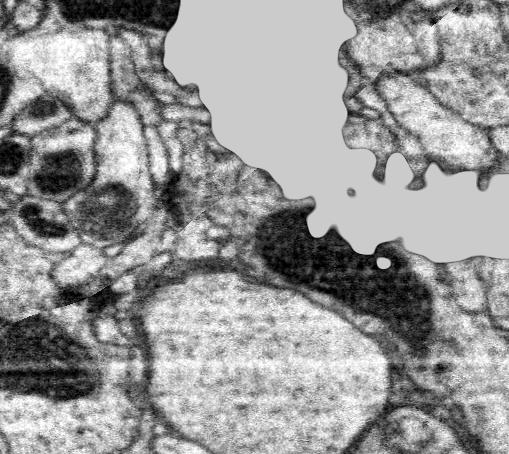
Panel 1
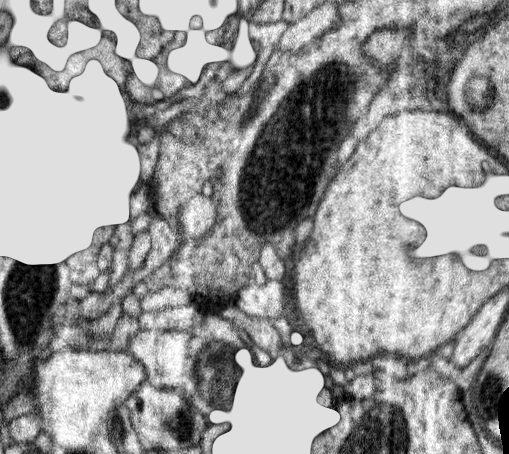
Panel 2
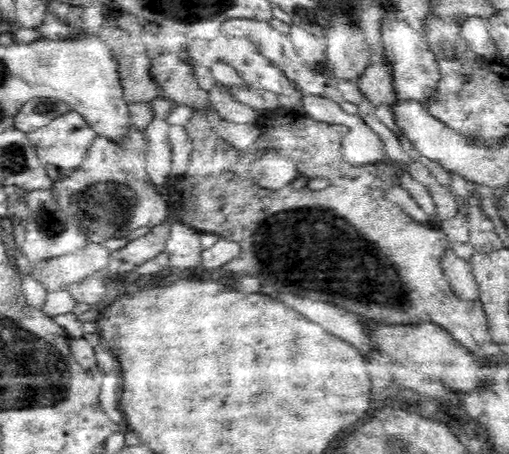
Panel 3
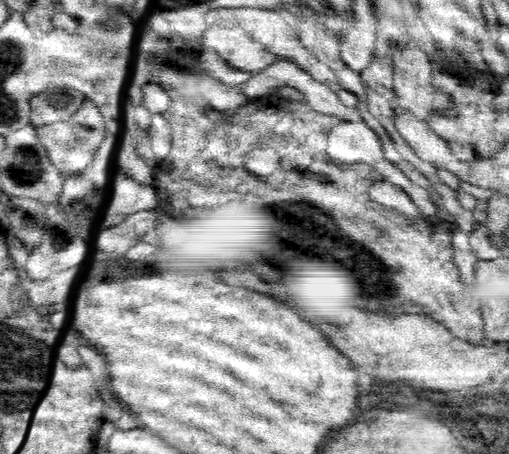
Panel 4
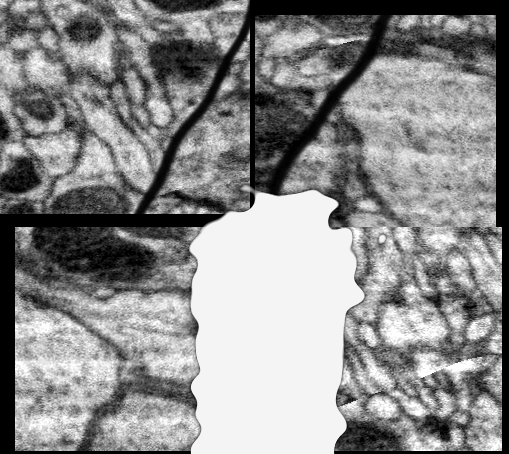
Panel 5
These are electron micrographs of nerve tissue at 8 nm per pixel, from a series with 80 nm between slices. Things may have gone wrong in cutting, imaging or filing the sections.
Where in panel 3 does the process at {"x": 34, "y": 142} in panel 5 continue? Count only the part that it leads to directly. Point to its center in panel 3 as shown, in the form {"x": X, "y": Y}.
{"x": 60, "y": 146}

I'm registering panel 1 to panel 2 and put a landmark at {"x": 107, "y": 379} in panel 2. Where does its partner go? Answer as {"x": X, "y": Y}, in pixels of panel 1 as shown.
{"x": 86, "y": 95}

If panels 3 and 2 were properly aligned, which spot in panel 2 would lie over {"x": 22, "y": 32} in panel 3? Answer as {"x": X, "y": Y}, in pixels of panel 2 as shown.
{"x": 39, "y": 436}

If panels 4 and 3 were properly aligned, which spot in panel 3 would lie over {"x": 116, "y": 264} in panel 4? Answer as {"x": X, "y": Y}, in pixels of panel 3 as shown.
{"x": 137, "y": 272}

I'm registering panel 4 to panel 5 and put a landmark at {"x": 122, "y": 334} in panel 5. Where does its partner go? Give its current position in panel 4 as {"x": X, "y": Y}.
{"x": 347, "y": 346}

